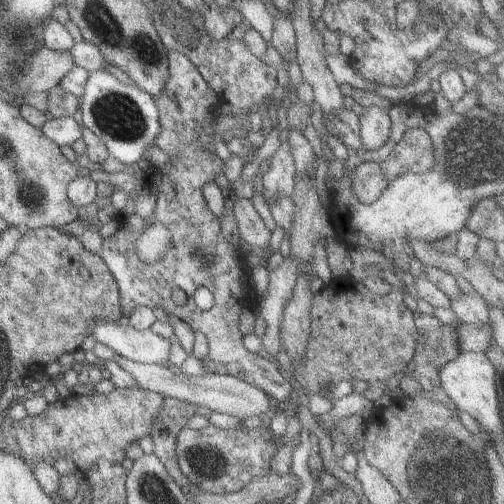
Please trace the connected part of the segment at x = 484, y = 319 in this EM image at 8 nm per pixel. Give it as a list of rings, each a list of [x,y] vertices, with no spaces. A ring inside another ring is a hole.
[[[460,292],[456,298],[449,298],[450,308],[455,312],[456,318],[461,323],[491,324],[489,318],[489,306],[478,293]]]

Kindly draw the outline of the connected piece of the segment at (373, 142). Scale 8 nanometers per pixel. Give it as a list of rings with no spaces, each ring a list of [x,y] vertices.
[[[372,106],[365,108],[360,116],[360,140],[368,151],[382,146],[390,136],[392,120],[389,108]]]

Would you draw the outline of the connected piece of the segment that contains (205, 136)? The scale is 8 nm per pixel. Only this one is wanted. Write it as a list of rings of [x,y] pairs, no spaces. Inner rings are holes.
[[[170,50],[167,60],[168,80],[160,94],[153,97],[161,124],[159,135],[153,140],[153,144],[168,152],[170,158],[168,163],[158,168],[161,177],[155,182],[158,184],[156,208],[146,218],[140,218],[135,213],[119,216],[120,226],[113,235],[103,238],[99,255],[119,286],[124,316],[128,317],[140,305],[163,308],[167,314],[173,314],[187,322],[193,332],[202,332],[206,336],[209,350],[202,359],[202,364],[208,373],[235,376],[257,386],[274,402],[283,405],[295,394],[294,388],[282,376],[273,358],[262,352],[248,351],[244,347],[243,335],[238,329],[240,312],[244,308],[258,313],[260,298],[251,285],[251,273],[248,273],[245,261],[234,256],[231,243],[220,230],[219,217],[212,214],[202,196],[202,188],[226,168],[224,161],[214,151],[216,136],[207,116],[210,113],[211,120],[214,120],[219,115],[220,96],[187,56]],[[213,111],[217,111],[217,114],[212,114]],[[152,224],[168,226],[172,236],[170,248],[156,264],[142,262],[134,250],[138,236]],[[174,288],[182,288],[186,292],[188,303],[185,306],[178,306],[172,301]],[[197,288],[208,288],[214,296],[210,310],[202,310],[194,303],[193,294]]]

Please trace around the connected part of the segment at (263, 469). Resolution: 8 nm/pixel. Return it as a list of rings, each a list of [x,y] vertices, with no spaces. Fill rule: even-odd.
[[[208,425],[194,430],[186,426],[178,433],[175,442],[180,470],[193,486],[204,492],[226,495],[239,491],[250,480],[271,472],[270,460],[277,450],[270,434],[271,431],[265,428],[247,428],[242,432],[240,427],[221,429]]]

